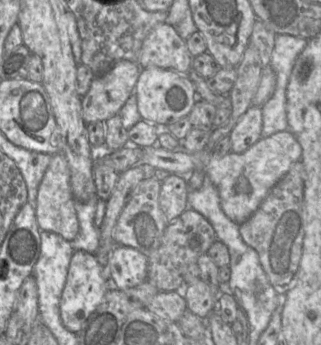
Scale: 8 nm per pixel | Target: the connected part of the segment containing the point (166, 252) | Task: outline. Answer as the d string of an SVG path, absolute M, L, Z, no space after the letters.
M187 208L167 225L160 246L148 256L147 281L160 292L176 291L184 282L188 266L197 262L216 240L216 233L210 222L199 212Z

